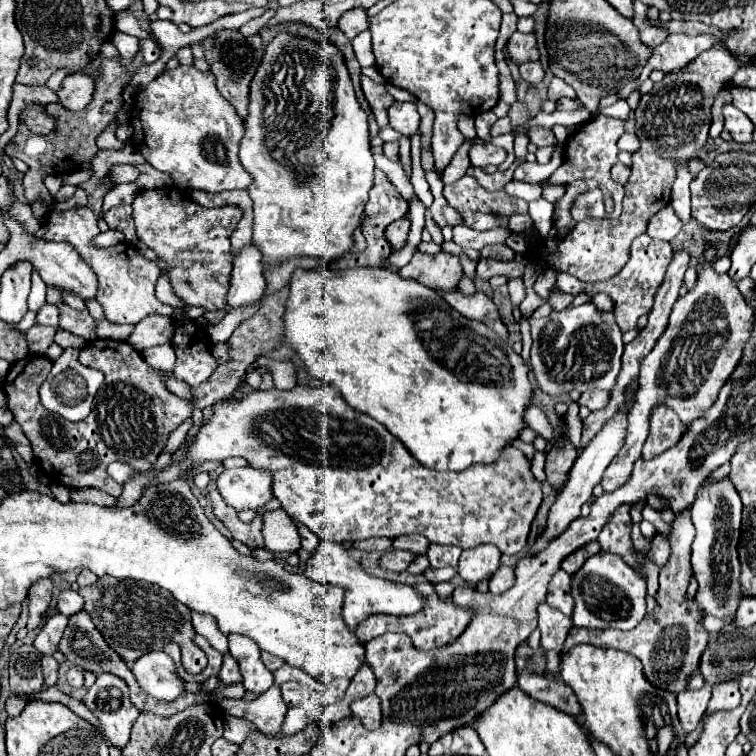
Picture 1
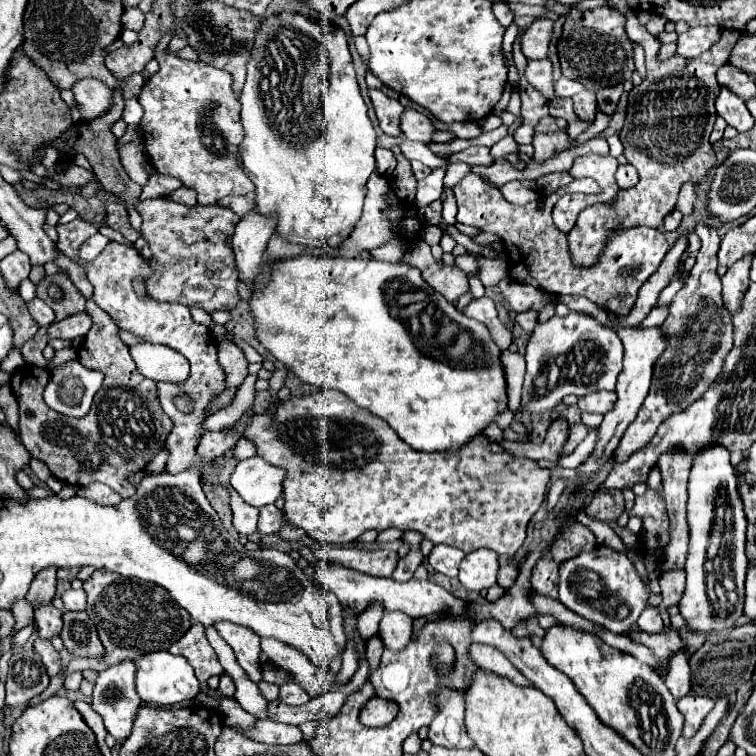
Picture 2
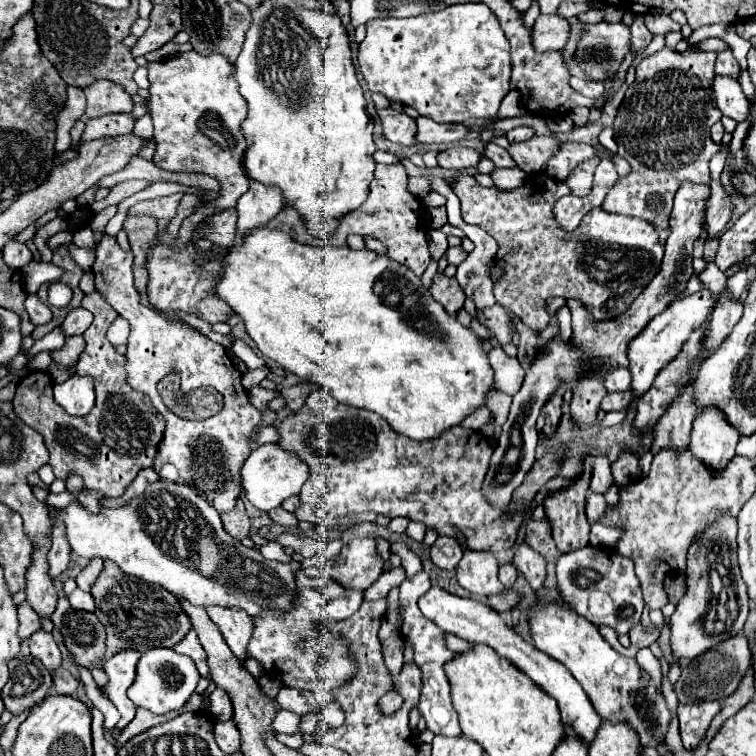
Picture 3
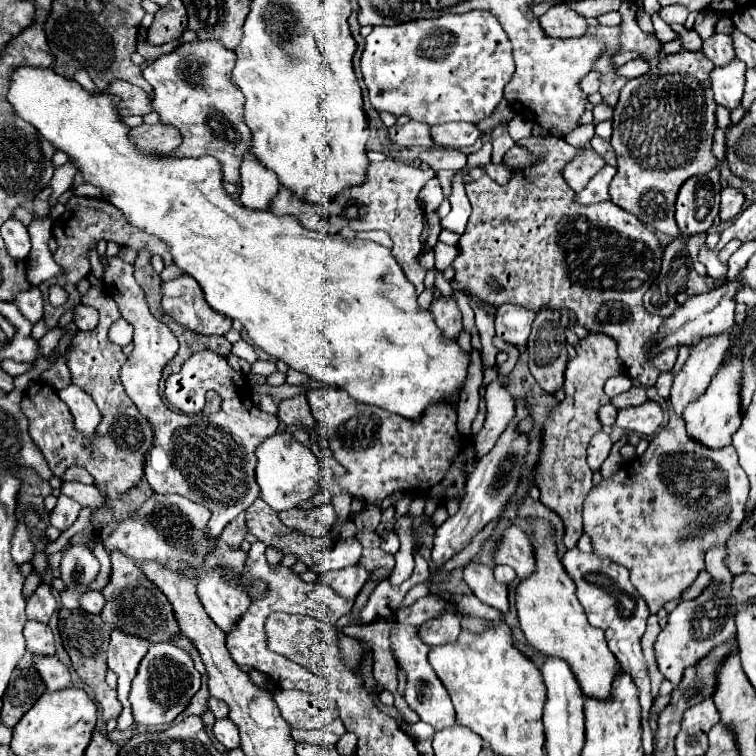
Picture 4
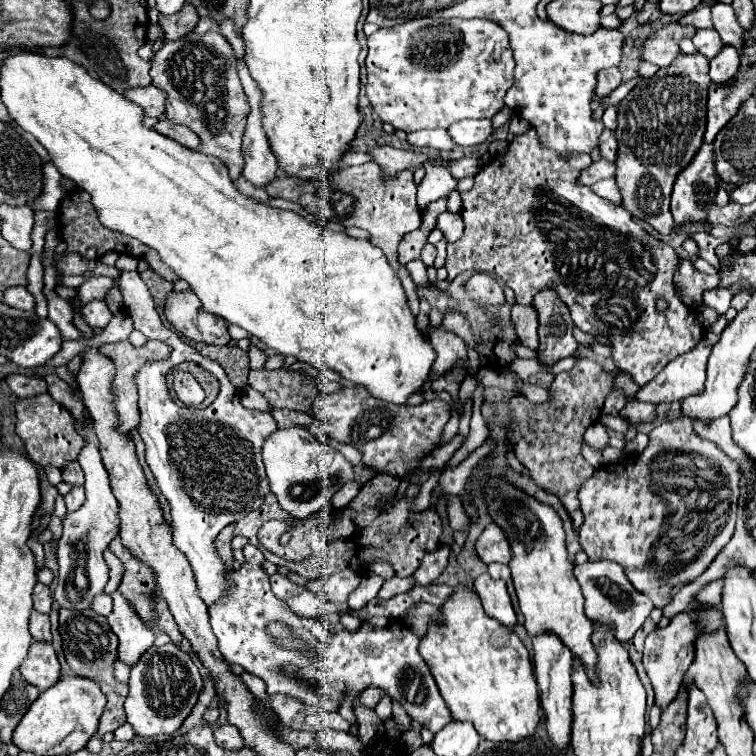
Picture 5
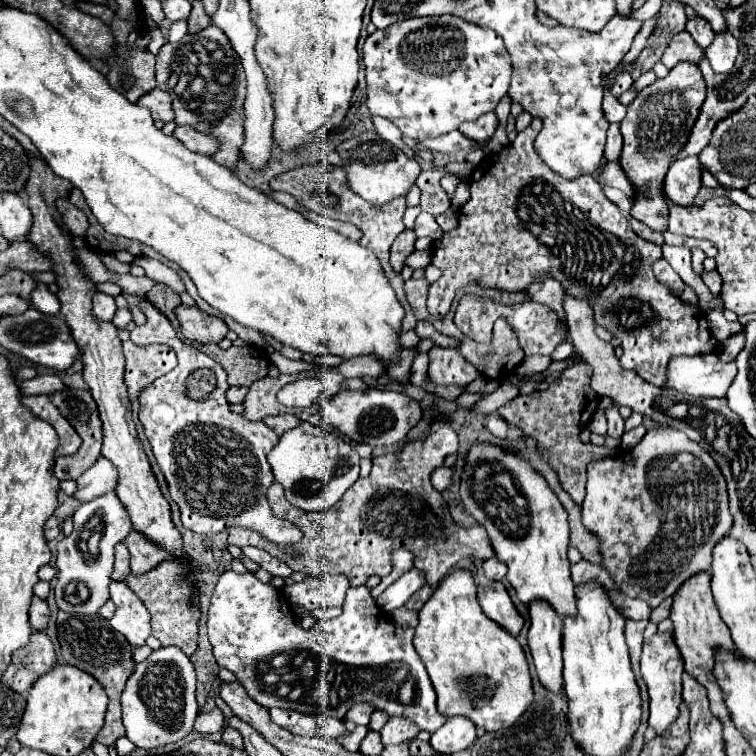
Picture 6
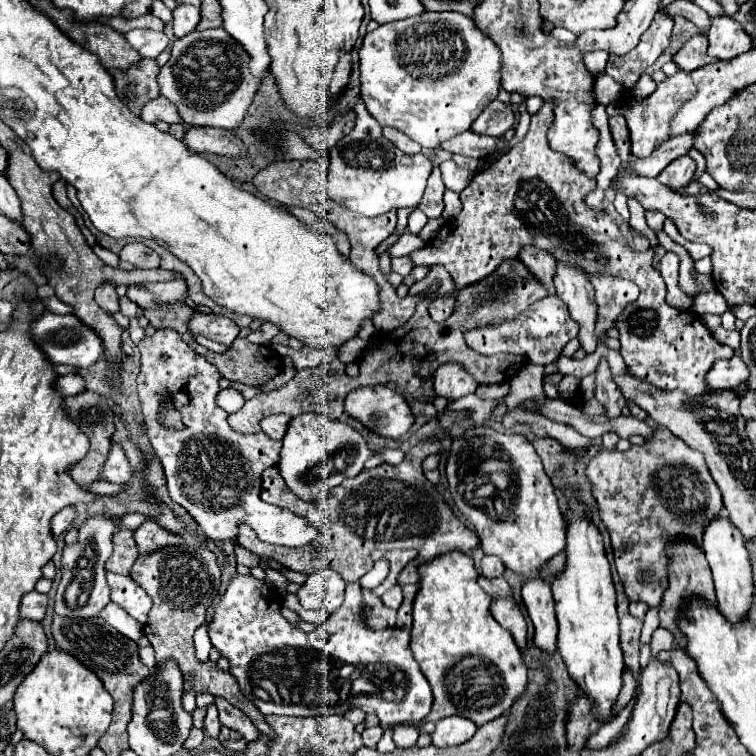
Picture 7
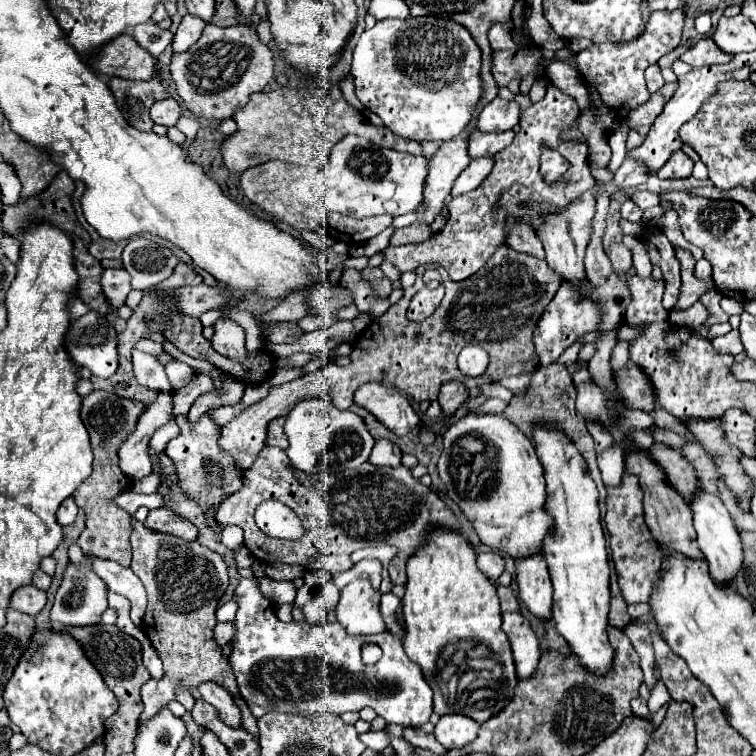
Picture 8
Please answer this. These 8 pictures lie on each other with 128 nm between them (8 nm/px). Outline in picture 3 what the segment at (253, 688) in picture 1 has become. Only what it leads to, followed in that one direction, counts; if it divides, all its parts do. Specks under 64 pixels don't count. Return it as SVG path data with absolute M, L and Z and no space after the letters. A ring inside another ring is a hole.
M208 606L206 608L210 620L220 628L226 644L230 646L230 650L244 660L246 658L246 644L252 636L252 618L248 616L248 612L240 612L240 610L230 610L230 608L220 608L220 606Z

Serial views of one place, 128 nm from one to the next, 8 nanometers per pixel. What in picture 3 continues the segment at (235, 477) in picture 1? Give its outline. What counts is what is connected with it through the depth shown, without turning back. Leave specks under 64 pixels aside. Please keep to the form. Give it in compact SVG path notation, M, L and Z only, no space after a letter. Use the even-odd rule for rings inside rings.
M262 444L252 450L248 460L242 466L242 486L246 490L246 498L258 508L270 512L272 508L282 506L282 502L290 496L298 496L304 482L308 480L308 466L292 452L280 448L280 444Z

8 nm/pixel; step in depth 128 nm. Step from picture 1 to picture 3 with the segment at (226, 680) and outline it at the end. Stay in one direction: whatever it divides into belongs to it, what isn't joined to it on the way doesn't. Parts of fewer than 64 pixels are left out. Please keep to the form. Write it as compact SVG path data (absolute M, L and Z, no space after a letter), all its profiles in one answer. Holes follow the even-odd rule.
M216 688L210 694L210 714L214 720L232 720L232 704L224 690Z

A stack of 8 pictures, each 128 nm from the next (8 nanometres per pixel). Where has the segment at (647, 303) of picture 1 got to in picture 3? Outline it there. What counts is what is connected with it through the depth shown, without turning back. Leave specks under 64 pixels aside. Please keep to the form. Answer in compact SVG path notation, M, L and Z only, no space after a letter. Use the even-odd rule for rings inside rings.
M462 174L458 176L458 182L454 186L456 196L462 202L462 218L468 224L476 224L484 228L498 244L496 252L496 266L502 270L500 280L494 282L494 296L496 302L514 316L518 316L528 328L534 332L540 332L544 326L548 326L548 312L546 312L546 300L548 298L566 298L566 300L580 300L588 312L592 312L594 320L610 320L616 316L622 316L626 308L632 306L632 300L644 290L644 286L660 272L660 262L664 254L664 246L658 240L658 234L652 224L640 218L622 216L622 214L610 214L604 212L604 208L594 208L588 212L580 226L572 232L560 228L556 224L556 218L552 214L552 208L558 198L570 194L570 188L566 182L534 174L532 180L526 184L512 188L512 190L500 190L496 186L484 188L480 186L474 176Z

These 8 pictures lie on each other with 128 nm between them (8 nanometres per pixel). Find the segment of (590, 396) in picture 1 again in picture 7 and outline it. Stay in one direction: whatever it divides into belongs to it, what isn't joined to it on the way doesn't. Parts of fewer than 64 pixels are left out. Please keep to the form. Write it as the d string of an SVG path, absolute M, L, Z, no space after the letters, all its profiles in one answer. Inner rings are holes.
M740 356L718 360L708 374L708 386L716 390L736 390L744 384L744 380L748 380L748 366L744 364L744 360L740 360Z

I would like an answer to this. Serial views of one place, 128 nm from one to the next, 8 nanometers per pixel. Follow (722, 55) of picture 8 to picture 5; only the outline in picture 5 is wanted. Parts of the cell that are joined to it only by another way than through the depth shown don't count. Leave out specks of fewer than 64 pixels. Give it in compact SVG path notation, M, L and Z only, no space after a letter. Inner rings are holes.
M670 24L666 28L662 28L660 32L656 32L648 42L646 48L642 52L642 58L646 62L652 62L660 68L672 64L672 60L676 60L676 56L682 54L680 50L680 42L682 40L692 40L694 38L696 28L692 26L680 26L680 24Z

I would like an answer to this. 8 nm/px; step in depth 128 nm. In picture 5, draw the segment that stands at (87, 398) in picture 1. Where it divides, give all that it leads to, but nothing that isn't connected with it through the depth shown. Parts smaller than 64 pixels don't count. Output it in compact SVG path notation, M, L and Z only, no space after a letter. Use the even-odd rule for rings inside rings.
M84 424L84 426L78 426L78 432L84 436L84 448L78 456L78 462L86 474L86 482L84 482L84 488L86 488L86 502L76 510L76 512L68 512L66 520L62 522L64 524L64 532L62 532L62 538L58 540L58 566L60 566L60 572L58 572L58 586L54 590L54 598L56 602L62 606L62 608L76 608L76 610L88 610L92 606L92 600L94 596L98 594L104 594L104 588L108 584L108 566L104 562L104 550L110 546L110 542L120 534L120 518L118 518L118 502L112 494L112 488L108 484L108 472L100 460L100 452L98 452L98 440L96 440L96 434L92 430L92 424ZM82 566L84 568L84 574L90 582L90 588L88 592L84 594L84 598L80 600L80 604L68 604L66 600L66 592L64 592L64 586L66 586L66 580L70 578L70 574Z

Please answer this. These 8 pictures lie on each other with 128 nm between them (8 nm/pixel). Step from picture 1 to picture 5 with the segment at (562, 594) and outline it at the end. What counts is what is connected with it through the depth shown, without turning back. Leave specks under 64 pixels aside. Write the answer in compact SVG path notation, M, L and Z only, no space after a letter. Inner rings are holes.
M488 524L482 530L482 534L476 540L476 552L480 554L480 560L486 564L490 564L490 562L508 564L508 560L510 560L508 540L496 524Z

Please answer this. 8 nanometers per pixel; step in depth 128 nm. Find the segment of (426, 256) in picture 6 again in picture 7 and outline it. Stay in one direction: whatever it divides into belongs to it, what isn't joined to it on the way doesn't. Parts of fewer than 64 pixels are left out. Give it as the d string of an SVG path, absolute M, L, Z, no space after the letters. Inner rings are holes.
M402 256L402 258L394 258L392 260L392 270L394 272L398 272L400 276L408 276L410 274L410 270L412 270L412 262L410 262L410 258L408 256Z

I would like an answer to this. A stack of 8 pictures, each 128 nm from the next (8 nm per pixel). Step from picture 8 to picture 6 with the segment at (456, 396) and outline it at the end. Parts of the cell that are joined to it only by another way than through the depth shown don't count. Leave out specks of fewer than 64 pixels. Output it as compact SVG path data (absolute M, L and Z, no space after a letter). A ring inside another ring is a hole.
M438 348L430 350L430 368L428 374L438 386L468 386L480 376L480 372L456 350L456 348Z

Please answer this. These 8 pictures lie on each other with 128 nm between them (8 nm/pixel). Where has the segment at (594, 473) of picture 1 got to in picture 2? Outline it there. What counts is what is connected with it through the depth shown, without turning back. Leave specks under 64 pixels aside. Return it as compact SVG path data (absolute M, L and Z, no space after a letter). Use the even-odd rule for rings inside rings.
M652 326L652 328L642 328L642 330L632 330L632 328L620 328L618 330L618 336L624 344L624 366L622 366L622 372L618 376L618 384L616 384L616 394L618 394L618 402L614 404L614 408L604 414L604 420L600 424L600 438L596 442L596 448L592 452L592 456L580 466L580 484L586 482L594 472L598 472L604 462L612 456L612 452L616 450L624 430L630 426L630 422L636 418L646 394L648 394L648 388L650 388L650 382L652 382L652 368L656 364L656 360L664 354L664 348L668 346L668 336L664 336L664 328L662 326Z

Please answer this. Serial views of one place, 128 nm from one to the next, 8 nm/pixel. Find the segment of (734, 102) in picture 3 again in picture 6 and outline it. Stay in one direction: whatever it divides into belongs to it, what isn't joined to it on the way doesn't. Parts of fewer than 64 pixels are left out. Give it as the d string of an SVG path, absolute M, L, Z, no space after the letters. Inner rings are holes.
M724 30L714 36L714 42L706 50L706 58L714 72L730 72L738 56L738 44L732 32Z

